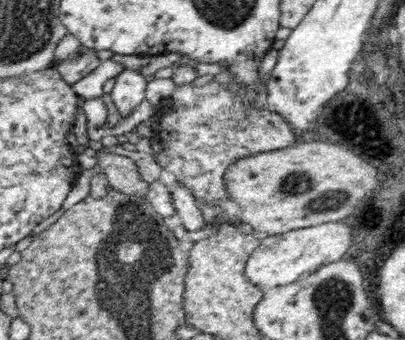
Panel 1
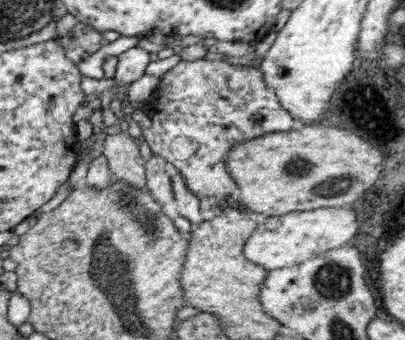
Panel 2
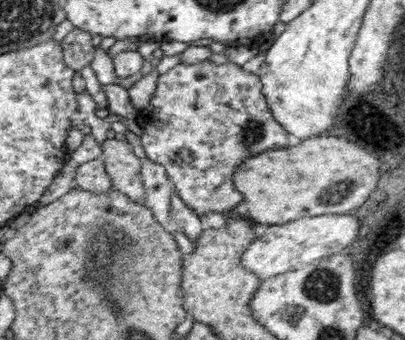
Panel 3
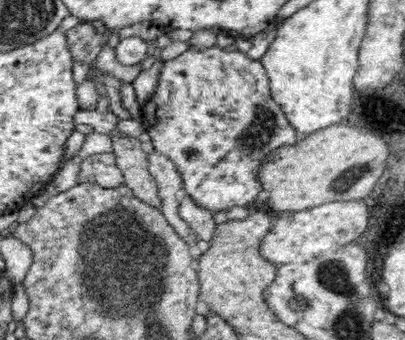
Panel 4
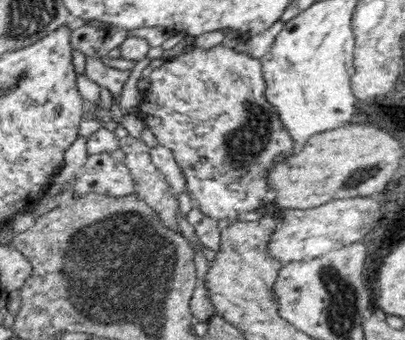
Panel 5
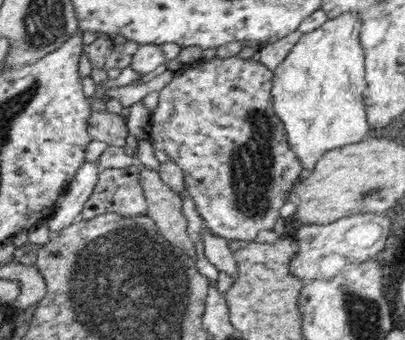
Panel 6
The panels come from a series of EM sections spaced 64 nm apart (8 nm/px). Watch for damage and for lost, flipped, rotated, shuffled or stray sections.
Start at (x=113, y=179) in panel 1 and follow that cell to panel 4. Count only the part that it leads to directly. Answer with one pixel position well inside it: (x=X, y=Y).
(x=134, y=162)

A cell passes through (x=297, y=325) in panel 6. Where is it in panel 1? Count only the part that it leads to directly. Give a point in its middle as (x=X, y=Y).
(x=222, y=303)

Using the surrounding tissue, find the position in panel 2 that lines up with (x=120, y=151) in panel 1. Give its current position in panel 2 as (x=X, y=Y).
(x=117, y=131)

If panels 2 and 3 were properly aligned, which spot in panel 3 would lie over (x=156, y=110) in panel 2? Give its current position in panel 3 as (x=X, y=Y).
(x=153, y=120)

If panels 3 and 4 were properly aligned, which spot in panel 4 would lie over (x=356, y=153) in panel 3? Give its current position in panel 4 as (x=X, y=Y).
(x=360, y=141)

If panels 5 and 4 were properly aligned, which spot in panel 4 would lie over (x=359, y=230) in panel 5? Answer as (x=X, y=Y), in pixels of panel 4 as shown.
(x=354, y=233)

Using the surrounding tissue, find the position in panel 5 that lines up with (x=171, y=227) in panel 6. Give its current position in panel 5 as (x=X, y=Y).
(x=165, y=214)

